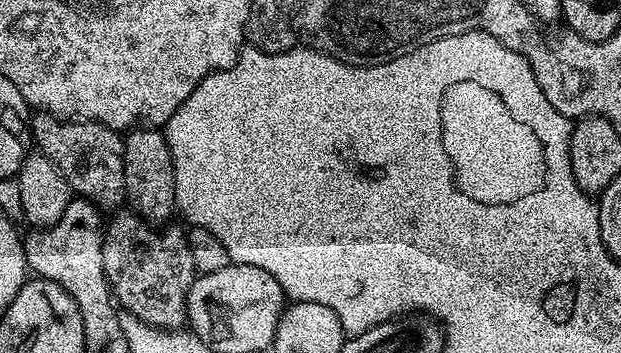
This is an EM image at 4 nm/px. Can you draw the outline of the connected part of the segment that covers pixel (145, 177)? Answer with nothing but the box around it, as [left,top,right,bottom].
[123,125,177,225]

